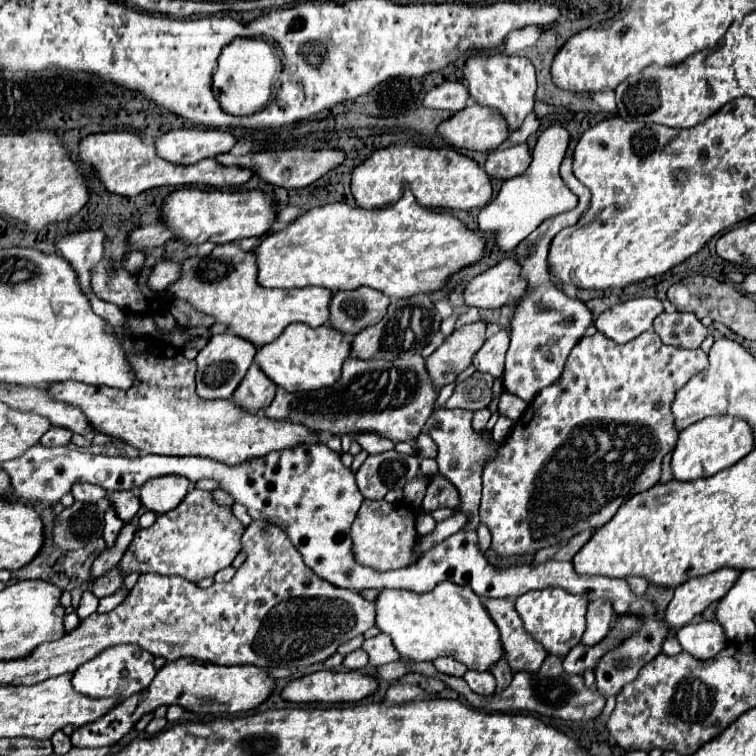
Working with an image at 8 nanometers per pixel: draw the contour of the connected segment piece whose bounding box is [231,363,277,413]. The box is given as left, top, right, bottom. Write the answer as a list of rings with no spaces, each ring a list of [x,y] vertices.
[[[253,363],[249,367],[249,373],[245,375],[245,381],[241,381],[241,385],[237,387],[237,393],[233,393],[231,399],[241,409],[249,413],[257,413],[271,405],[275,391],[277,391],[277,385],[269,377],[265,377],[265,373]]]

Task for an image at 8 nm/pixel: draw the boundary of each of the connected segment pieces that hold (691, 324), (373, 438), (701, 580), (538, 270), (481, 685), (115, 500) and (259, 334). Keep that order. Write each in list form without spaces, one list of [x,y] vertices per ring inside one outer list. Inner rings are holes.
[[[663,311],[657,321],[653,321],[655,333],[665,345],[697,349],[707,337],[707,327],[697,321],[693,313],[683,311]]]
[[[359,433],[355,435],[355,439],[359,441],[359,445],[363,447],[363,451],[367,451],[369,455],[377,455],[381,451],[387,451],[387,449],[393,449],[393,441],[385,439],[385,437],[379,437],[375,433]]]
[[[719,569],[705,577],[695,577],[679,585],[663,615],[669,633],[677,635],[677,629],[681,629],[685,623],[691,623],[711,603],[719,601],[727,593],[727,589],[731,589],[737,575],[739,571],[735,569]]]
[[[565,157],[561,163],[561,177],[565,185],[579,197],[579,205],[567,213],[561,213],[557,217],[551,217],[549,221],[543,221],[537,227],[537,233],[531,233],[515,249],[515,261],[519,261],[521,265],[521,277],[525,277],[527,281],[527,291],[525,291],[525,297],[521,297],[521,301],[517,303],[515,315],[511,321],[511,345],[509,345],[507,361],[505,361],[503,385],[507,391],[515,393],[527,403],[531,403],[533,397],[543,387],[559,379],[569,351],[575,347],[575,343],[585,335],[587,327],[593,323],[591,309],[583,301],[571,299],[561,289],[557,289],[557,285],[551,283],[547,273],[547,251],[549,251],[551,239],[555,237],[557,231],[569,225],[575,225],[581,213],[589,207],[589,199],[591,199],[589,189],[581,181],[577,181],[573,171],[565,173],[569,163],[571,163],[571,157]]]
[[[467,671],[463,679],[479,695],[491,695],[495,691],[495,677],[489,671]]]
[[[133,491],[113,493],[113,495],[109,497],[109,501],[111,501],[111,505],[117,509],[117,517],[119,517],[121,521],[125,521],[125,523],[129,523],[129,521],[137,515],[137,511],[141,509],[141,501],[139,501],[139,497],[137,497]]]
[[[237,243],[217,245],[205,257],[197,255],[197,257],[185,259],[181,263],[181,277],[167,287],[167,295],[171,299],[189,301],[197,311],[215,317],[215,321],[223,323],[227,327],[227,331],[251,341],[255,347],[275,341],[289,323],[301,321],[301,323],[307,323],[309,327],[319,327],[329,321],[331,291],[321,289],[321,287],[305,287],[305,289],[265,289],[265,287],[261,287],[257,283],[257,265],[255,265],[253,251],[243,251],[241,247],[237,247]]]

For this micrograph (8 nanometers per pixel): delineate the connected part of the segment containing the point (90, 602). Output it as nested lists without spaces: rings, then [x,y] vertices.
[[[85,591],[85,593],[81,595],[81,603],[79,603],[79,607],[77,607],[79,619],[85,619],[85,617],[89,617],[91,613],[95,613],[95,611],[97,611],[97,603],[99,603],[99,599],[97,599],[91,591]]]

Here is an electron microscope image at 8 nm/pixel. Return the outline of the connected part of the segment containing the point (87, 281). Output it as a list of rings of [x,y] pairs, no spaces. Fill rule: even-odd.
[[[81,231],[73,235],[65,235],[57,239],[57,249],[61,255],[71,263],[71,267],[77,273],[77,281],[83,289],[83,293],[89,297],[93,311],[107,323],[111,323],[111,303],[101,301],[91,289],[91,271],[105,259],[105,235],[103,231]]]

